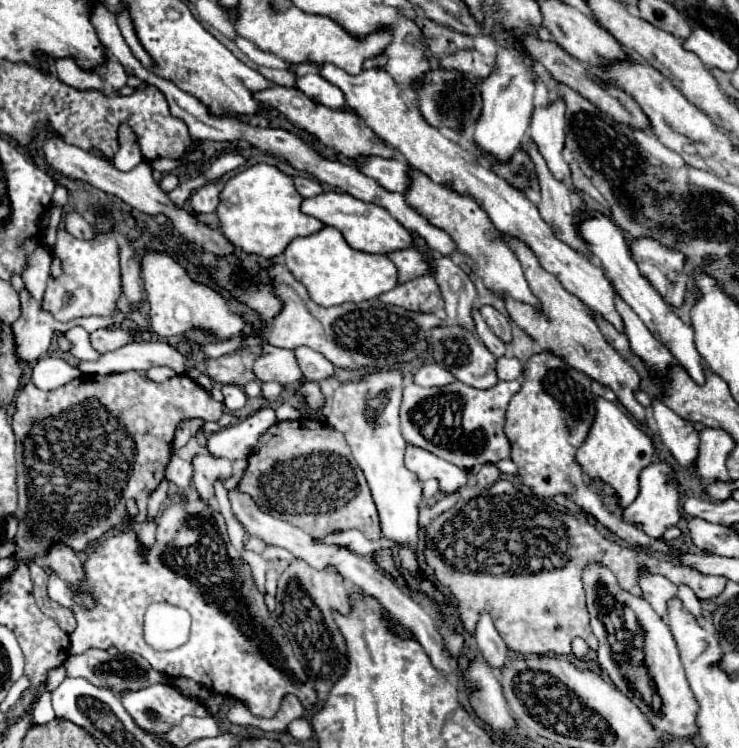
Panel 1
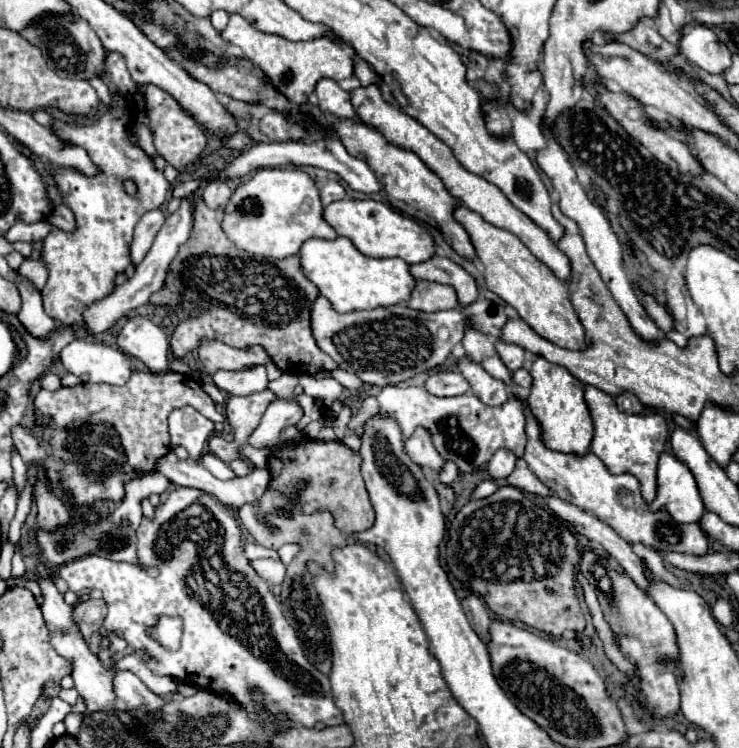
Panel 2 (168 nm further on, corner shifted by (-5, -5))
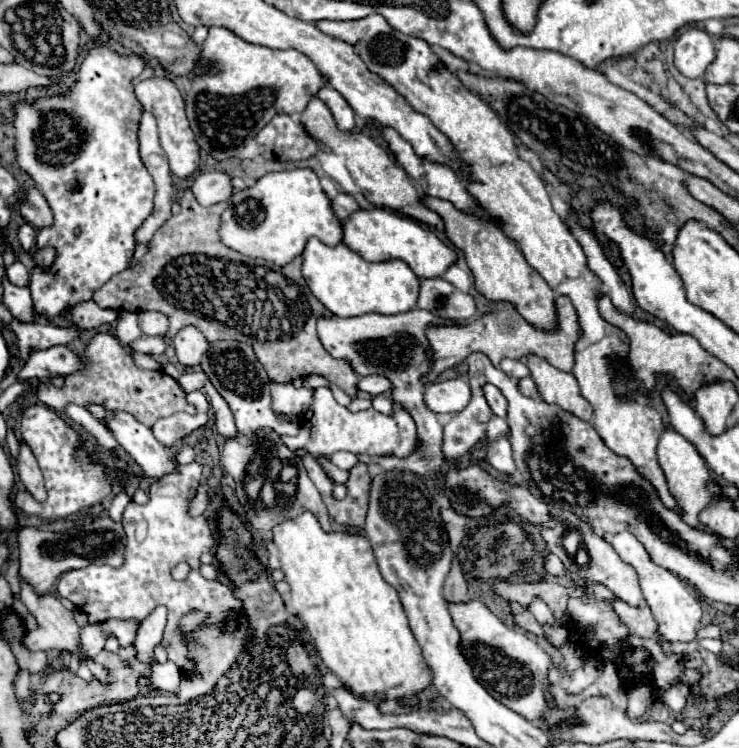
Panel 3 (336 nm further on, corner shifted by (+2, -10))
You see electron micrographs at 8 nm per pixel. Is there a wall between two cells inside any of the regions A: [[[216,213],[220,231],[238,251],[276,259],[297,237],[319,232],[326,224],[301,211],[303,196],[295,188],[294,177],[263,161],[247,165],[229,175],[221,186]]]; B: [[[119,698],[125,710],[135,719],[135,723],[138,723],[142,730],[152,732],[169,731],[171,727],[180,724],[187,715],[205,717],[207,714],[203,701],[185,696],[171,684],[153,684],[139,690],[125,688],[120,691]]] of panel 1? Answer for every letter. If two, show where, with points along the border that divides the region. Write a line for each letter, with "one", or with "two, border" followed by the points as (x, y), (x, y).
A: one
B: one

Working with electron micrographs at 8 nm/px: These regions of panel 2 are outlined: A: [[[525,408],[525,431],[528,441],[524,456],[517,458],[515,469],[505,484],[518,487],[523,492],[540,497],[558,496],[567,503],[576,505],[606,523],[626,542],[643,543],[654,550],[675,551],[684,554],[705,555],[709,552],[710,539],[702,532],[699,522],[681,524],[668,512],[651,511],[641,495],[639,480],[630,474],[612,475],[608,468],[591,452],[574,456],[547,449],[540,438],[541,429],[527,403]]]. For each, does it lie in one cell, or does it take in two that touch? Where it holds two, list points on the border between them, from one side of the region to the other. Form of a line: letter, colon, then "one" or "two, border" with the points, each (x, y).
A: two, border (522, 457), (527, 466), (555, 495)

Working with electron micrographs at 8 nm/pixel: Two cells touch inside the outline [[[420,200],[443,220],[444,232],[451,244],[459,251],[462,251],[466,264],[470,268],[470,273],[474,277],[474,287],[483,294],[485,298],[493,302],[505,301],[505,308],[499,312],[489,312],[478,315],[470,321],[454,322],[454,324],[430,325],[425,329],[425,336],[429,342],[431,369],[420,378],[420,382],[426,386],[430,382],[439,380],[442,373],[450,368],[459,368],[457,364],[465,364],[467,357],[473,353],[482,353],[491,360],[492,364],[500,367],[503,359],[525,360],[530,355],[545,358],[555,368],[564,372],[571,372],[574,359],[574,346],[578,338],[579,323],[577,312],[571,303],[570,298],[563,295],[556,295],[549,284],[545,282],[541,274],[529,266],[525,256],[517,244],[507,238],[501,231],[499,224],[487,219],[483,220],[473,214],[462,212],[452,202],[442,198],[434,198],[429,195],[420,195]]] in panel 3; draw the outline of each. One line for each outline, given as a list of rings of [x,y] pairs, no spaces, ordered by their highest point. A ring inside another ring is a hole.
[[[420,195],[420,200],[443,220],[444,232],[451,244],[462,251],[470,273],[474,277],[474,287],[485,298],[493,302],[505,301],[516,306],[517,311],[527,322],[541,330],[556,328],[556,293],[545,282],[541,274],[529,266],[517,244],[507,238],[499,224],[483,220],[473,214],[462,212],[452,202],[429,195]]]
[[[556,295],[555,310],[556,328],[552,331],[541,330],[530,324],[519,314],[516,306],[510,303],[505,304],[505,308],[501,308],[499,312],[478,315],[470,321],[430,325],[425,329],[425,336],[429,342],[431,369],[420,378],[420,382],[426,386],[430,382],[439,380],[445,370],[457,369],[459,368],[457,364],[463,366],[467,357],[473,353],[485,354],[498,368],[503,359],[525,360],[530,355],[536,355],[545,358],[558,370],[571,372],[575,365],[574,346],[579,332],[577,312],[570,298],[563,295]]]

